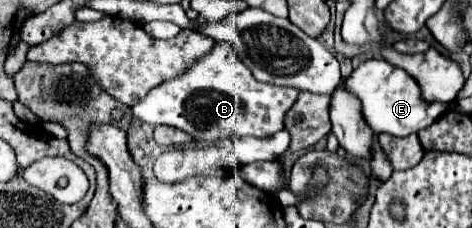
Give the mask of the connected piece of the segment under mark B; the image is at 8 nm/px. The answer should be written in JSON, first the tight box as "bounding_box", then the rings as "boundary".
{"bounding_box":[131,43,299,143],"boundary":[[[215,43],[209,53],[205,53],[201,59],[197,59],[185,73],[177,75],[175,79],[167,79],[153,87],[145,99],[135,103],[131,107],[131,115],[137,121],[149,123],[149,125],[171,125],[177,129],[187,131],[193,139],[203,143],[217,143],[231,135],[255,135],[255,137],[271,137],[273,133],[283,129],[283,117],[295,103],[299,91],[295,89],[283,89],[283,87],[271,87],[269,83],[259,83],[247,67],[237,59],[235,51],[229,43]]]}

